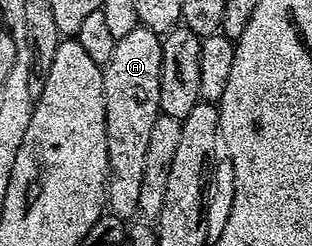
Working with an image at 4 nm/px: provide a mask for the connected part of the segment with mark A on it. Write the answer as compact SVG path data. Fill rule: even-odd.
M139 24L136 28L132 28L132 32L128 32L128 36L117 39L112 48L112 60L108 60L106 65L101 67L103 76L103 92L104 104L106 105L106 128L107 128L107 146L108 146L108 176L106 177L106 200L108 210L111 214L117 214L119 218L129 219L129 214L132 216L138 214L138 205L140 204L140 188L144 185L144 164L146 162L146 153L148 153L148 139L152 132L152 124L156 124L160 113L160 56L162 55L162 38L152 32L146 26Z

